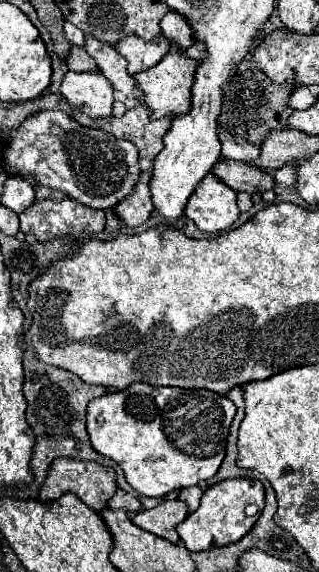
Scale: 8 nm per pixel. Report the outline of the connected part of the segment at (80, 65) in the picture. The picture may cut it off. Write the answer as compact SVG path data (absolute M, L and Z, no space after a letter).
M77 45L71 47L71 53L69 53L69 57L67 57L67 67L69 67L71 71L79 71L79 73L81 73L81 71L85 71L85 73L89 73L89 71L99 73L99 67L95 65L93 57L87 55L83 47L77 47Z

